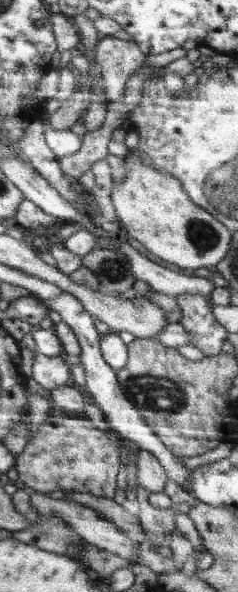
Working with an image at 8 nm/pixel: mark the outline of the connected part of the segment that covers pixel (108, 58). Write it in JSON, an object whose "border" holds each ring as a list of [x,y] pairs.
{"border":[[[101,36],[93,50],[102,68],[101,79],[107,101],[116,101],[127,89],[128,78],[145,65],[147,55],[132,40],[113,36]]]}

